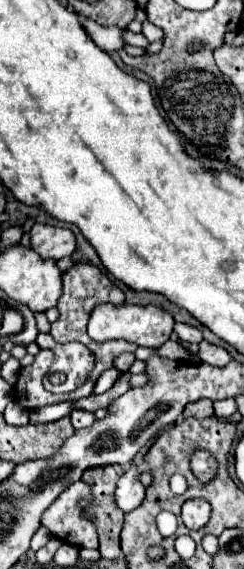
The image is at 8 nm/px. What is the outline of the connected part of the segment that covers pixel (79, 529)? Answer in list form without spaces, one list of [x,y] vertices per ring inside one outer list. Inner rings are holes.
[[[84,480],[70,484],[46,510],[42,524],[60,540],[78,548],[98,548],[98,532],[88,510],[92,508],[92,486]]]

